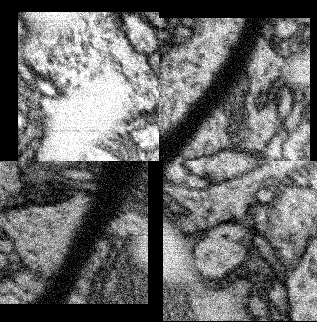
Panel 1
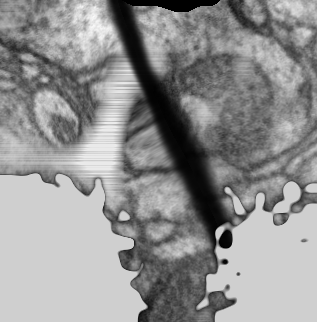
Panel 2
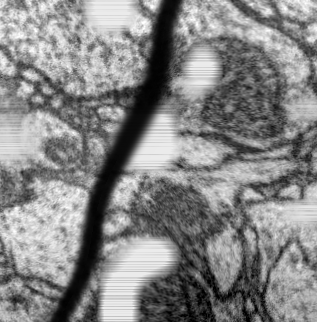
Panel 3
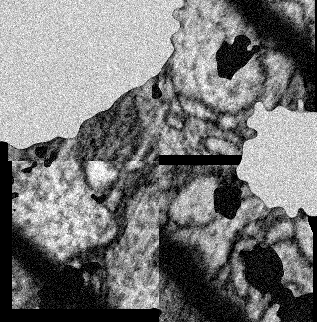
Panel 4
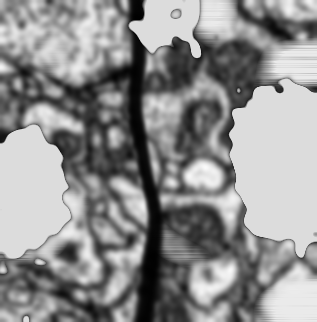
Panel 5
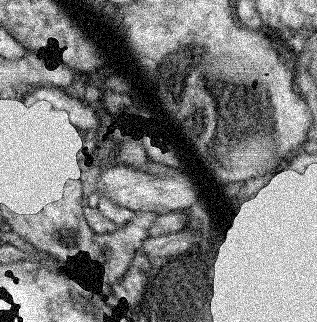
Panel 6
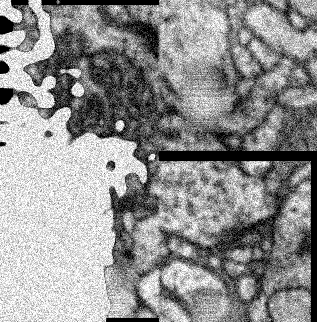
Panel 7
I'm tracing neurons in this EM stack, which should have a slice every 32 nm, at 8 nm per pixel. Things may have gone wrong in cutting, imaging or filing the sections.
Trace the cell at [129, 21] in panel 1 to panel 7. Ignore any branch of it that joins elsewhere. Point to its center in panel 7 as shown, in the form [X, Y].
[258, 165]

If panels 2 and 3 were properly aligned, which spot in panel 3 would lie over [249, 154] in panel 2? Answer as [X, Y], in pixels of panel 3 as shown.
[261, 137]

